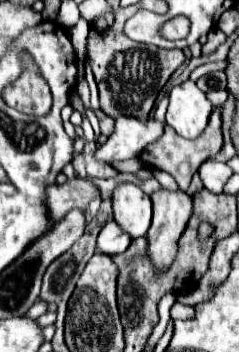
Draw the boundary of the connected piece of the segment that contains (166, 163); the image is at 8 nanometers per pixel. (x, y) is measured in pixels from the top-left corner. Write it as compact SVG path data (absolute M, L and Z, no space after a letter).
M219 107L213 109L213 115L209 119L209 125L207 129L203 131L203 135L199 135L197 139L193 141L183 141L183 137L179 137L169 125L165 127L165 133L163 137L159 137L155 143L147 145L145 151L141 153L141 161L143 165L149 165L151 169L161 169L161 171L167 171L169 175L175 177L177 185L181 191L187 191L189 183L191 183L191 177L195 175L195 171L199 169L199 165L207 159L211 159L223 145L223 137L221 137L221 113L219 113Z

